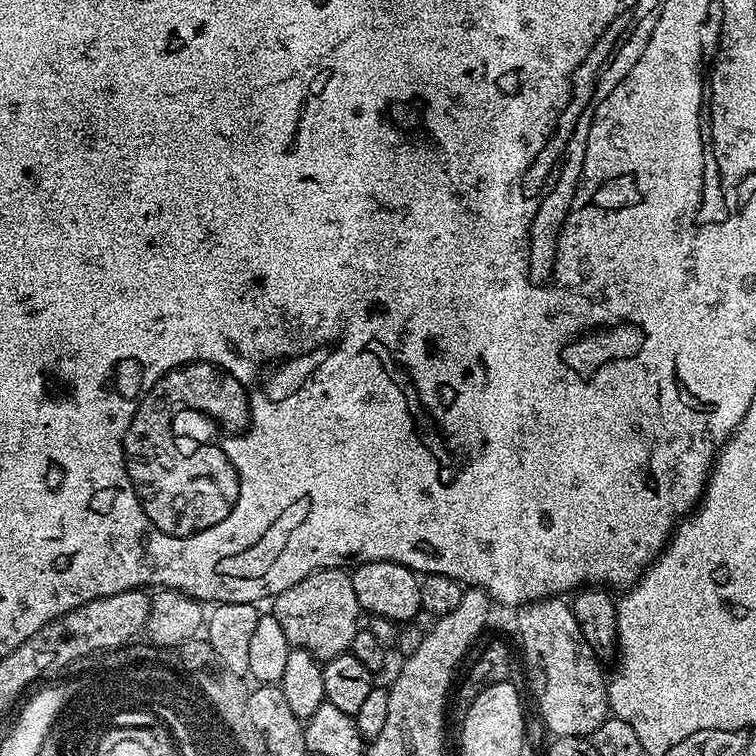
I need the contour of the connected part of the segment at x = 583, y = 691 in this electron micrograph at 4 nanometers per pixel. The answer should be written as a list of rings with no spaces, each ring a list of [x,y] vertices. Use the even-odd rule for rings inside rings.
[[[549,598],[523,605],[515,616],[528,684],[536,695],[536,708],[551,735],[587,733],[600,723],[601,718],[609,718],[606,672],[600,669],[601,657],[597,656],[590,642],[582,638],[571,603]]]

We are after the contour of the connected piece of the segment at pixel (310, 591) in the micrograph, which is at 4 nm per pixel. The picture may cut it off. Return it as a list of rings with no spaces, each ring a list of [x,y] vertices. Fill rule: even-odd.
[[[319,568],[302,578],[302,582],[294,582],[290,590],[282,590],[271,604],[271,615],[278,618],[278,626],[282,626],[282,634],[286,634],[289,645],[306,650],[321,662],[351,649],[358,631],[356,623],[362,617],[354,582],[344,568]]]

